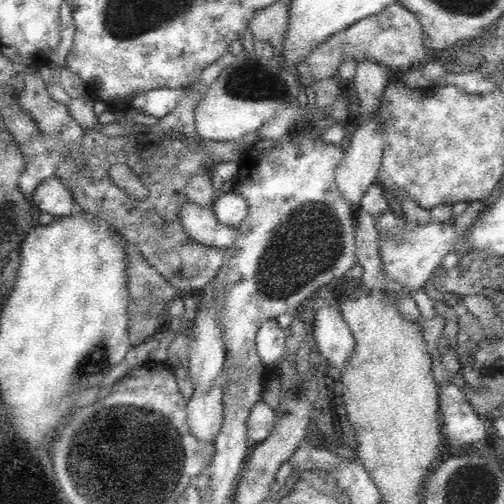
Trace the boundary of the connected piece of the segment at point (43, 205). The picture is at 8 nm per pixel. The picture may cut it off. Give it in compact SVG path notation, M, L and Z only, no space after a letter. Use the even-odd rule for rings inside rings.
M55 176L43 180L30 200L38 206L38 210L51 214L55 218L66 218L66 216L73 215L75 201L71 190Z

